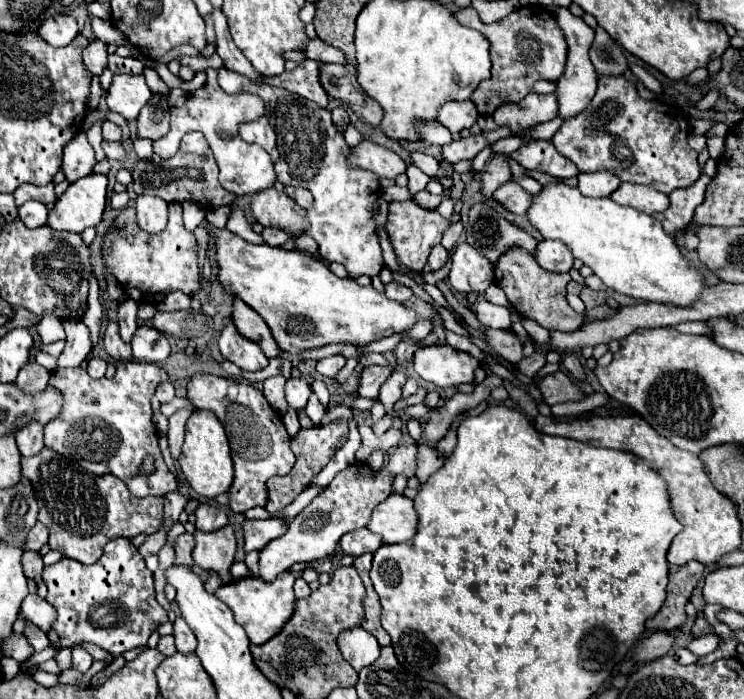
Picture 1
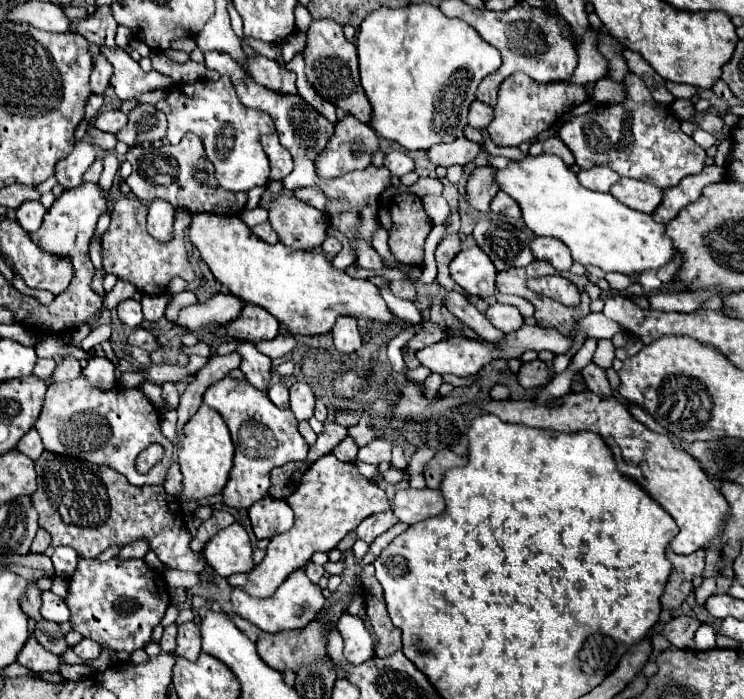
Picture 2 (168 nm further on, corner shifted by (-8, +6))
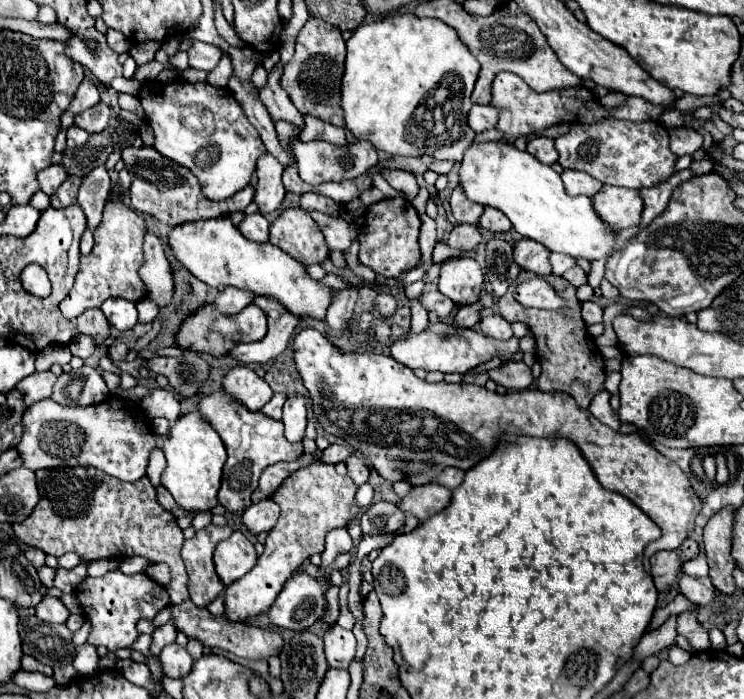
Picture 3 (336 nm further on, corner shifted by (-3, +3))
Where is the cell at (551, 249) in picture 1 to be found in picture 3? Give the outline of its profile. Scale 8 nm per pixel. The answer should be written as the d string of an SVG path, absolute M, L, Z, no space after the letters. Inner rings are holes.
M519 240L515 244L515 260L523 270L533 270L539 276L551 274L551 262L549 262L551 250L535 240Z

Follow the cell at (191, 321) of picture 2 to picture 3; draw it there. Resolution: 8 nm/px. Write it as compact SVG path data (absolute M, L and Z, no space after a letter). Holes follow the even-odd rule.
M225 288L223 292L217 294L217 298L213 300L213 306L217 308L217 312L231 316L231 314L239 314L245 306L249 306L253 302L253 294L247 290L239 290L239 288Z

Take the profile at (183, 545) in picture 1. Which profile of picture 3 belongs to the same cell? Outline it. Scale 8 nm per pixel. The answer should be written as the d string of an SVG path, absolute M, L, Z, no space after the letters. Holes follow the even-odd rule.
M91 466L49 468L37 470L35 474L39 502L23 524L13 524L21 542L39 546L45 554L53 556L75 552L85 562L125 556L145 556L151 562L163 562L173 574L173 580L167 586L171 604L181 604L189 598L187 572L179 554L183 532L177 526L175 516L159 504L157 492L147 476L137 482L121 482Z

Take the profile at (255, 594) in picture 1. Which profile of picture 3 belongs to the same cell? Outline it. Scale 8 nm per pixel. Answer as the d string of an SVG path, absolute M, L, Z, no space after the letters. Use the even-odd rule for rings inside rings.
M305 572L293 574L267 612L271 624L295 632L307 630L323 616L325 590L325 582L311 578Z

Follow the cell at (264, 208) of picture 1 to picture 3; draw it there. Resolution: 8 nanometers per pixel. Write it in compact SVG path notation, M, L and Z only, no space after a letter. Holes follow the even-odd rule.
M287 208L269 230L269 242L303 264L321 264L329 256L317 222L301 208Z

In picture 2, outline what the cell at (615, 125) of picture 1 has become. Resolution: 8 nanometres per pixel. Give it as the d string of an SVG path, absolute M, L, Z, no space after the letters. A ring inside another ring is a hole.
M636 75L626 77L624 83L630 99L618 105L598 107L592 113L574 117L560 127L558 137L574 153L576 165L580 169L604 165L616 171L620 177L640 179L658 185L660 189L678 185L686 175L700 173L704 169L706 153L694 143L692 137L680 131L680 121L674 117L674 113L658 107L642 79Z

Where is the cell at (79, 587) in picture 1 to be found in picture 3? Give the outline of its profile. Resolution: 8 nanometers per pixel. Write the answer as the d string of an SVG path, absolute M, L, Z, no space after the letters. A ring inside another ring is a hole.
M111 570L101 578L91 576L85 578L75 590L75 596L83 608L83 614L91 624L87 644L105 646L111 652L119 648L129 648L139 638L137 622L141 618L155 618L155 614L169 604L165 588L155 580L151 580L147 574L127 576L121 570Z

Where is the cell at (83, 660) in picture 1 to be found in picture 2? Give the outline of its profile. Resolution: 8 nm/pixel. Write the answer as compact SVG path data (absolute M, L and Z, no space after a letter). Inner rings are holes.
M82 639L76 647L72 647L74 653L82 659L82 661L94 661L98 659L102 647L96 643L96 641L90 641L90 639Z

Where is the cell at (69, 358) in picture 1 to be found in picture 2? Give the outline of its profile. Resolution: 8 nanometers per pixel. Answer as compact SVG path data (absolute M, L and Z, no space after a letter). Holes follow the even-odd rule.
M66 357L60 365L56 365L54 373L52 373L52 383L62 383L62 381L70 381L80 377L80 363L72 357Z

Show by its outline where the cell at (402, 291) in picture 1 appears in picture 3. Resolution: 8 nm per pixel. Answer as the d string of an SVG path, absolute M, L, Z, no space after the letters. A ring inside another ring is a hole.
M379 292L377 298L375 298L375 308L377 308L379 314L391 316L391 314L395 314L395 310L397 310L397 300L395 300L395 296L389 294L389 292Z

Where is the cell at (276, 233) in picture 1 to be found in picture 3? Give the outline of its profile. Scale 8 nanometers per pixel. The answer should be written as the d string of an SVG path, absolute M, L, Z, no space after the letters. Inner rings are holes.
M261 212L249 214L239 224L239 230L247 240L253 240L253 242L267 242L269 240L269 222L265 220L265 216Z

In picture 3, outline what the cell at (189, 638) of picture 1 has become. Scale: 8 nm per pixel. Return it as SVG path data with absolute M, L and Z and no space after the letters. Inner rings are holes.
M177 642L165 646L163 652L159 654L159 660L161 660L161 668L163 668L165 676L169 676L169 678L185 676L193 664L193 658L189 656L187 648L183 648Z

